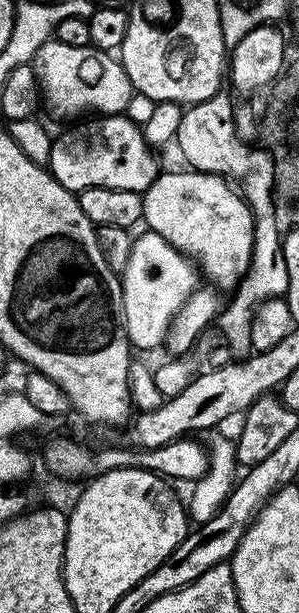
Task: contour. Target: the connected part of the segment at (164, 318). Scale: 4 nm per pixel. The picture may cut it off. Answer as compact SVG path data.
M150 230L144 234L134 238L131 257L127 257L127 265L119 278L126 336L136 350L138 347L141 351L149 351L168 340L172 319L198 286L199 275L194 264L166 239Z

